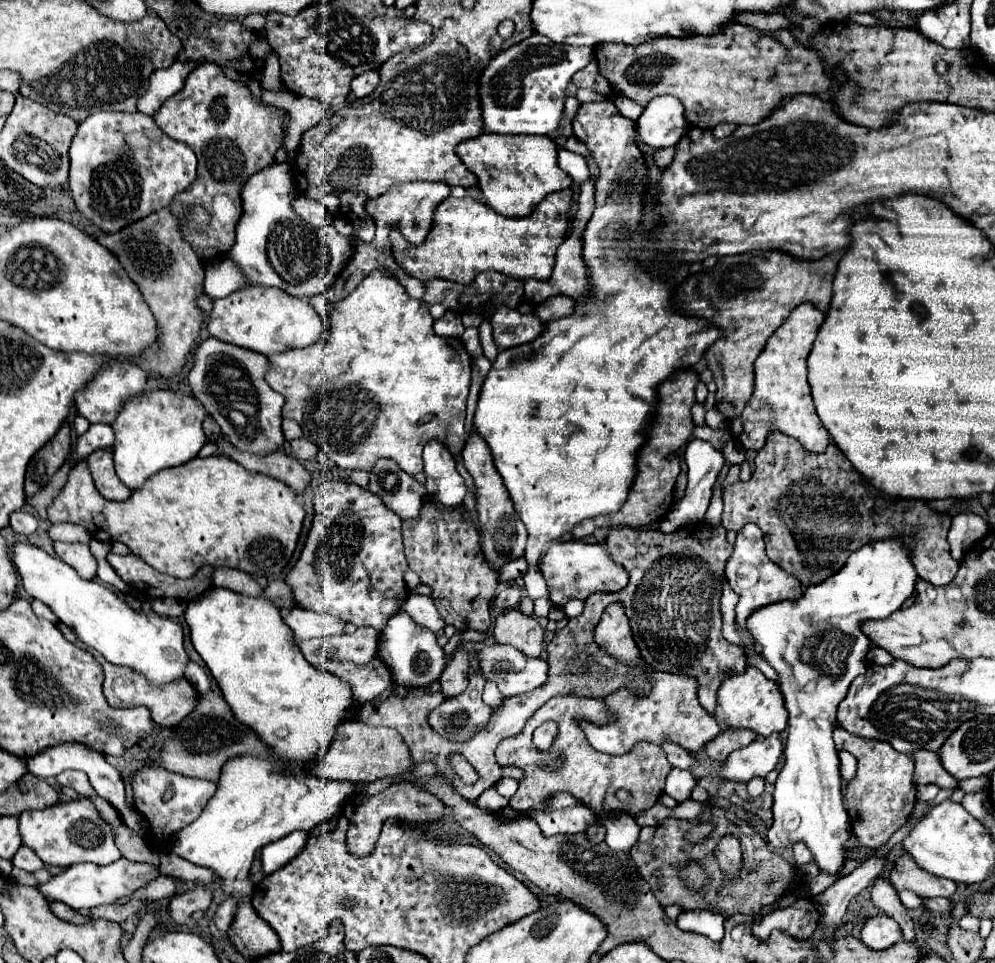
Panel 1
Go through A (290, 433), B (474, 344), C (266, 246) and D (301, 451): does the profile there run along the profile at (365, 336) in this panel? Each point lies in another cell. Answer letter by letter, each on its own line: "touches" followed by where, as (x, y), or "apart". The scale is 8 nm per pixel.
A: touches (296, 422)
B: touches (466, 348)
C: touches (315, 295)
D: touches (311, 442)

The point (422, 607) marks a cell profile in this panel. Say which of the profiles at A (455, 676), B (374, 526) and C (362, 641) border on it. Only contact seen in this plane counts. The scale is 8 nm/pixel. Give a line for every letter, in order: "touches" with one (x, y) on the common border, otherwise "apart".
A: apart
B: touches (403, 602)
C: apart

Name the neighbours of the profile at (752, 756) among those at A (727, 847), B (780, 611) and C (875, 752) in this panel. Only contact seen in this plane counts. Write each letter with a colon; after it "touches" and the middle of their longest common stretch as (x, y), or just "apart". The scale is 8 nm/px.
A: apart
B: touches (784, 749)
C: apart

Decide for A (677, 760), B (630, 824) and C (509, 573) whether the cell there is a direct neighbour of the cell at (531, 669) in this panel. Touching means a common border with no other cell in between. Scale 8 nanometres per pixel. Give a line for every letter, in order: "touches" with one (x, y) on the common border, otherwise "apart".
A: apart
B: apart
C: apart

